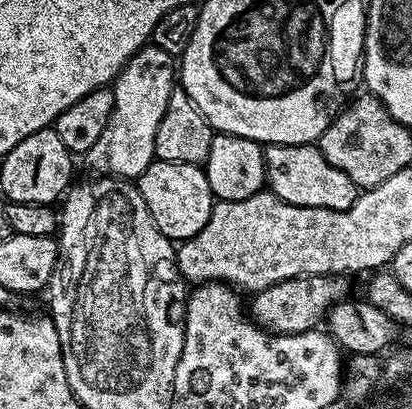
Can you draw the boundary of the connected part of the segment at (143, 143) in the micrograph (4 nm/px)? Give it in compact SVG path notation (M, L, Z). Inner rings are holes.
M148 45L142 47L132 59L119 71L113 84L113 113L109 117L109 125L105 125L105 133L97 137L97 145L89 149L85 162L92 167L92 172L103 177L118 177L128 181L138 180L141 173L155 158L155 142L157 141L157 125L161 125L161 117L165 117L165 105L169 103L169 93L177 86L177 63L165 49Z

